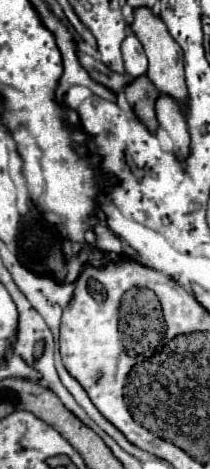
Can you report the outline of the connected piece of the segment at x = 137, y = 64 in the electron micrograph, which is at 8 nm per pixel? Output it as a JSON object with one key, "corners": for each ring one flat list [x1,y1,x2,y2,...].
{"corners":[[130,33,130,35,122,41,122,57,124,57,126,73,128,73,130,77,136,77,136,75,144,75,144,73,146,73,148,61,146,61,144,49,140,47,140,41,136,39,136,35]]}

